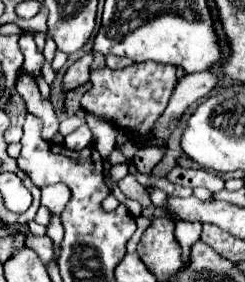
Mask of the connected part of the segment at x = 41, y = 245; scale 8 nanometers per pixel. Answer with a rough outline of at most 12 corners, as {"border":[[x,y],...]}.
{"border":[[26,233],[26,245],[36,251],[46,265],[54,257],[50,237]]}

